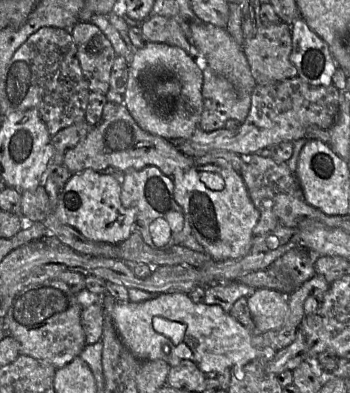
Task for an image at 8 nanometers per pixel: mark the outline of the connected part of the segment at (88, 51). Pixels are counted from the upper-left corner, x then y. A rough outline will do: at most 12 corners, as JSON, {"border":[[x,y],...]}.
{"border":[[91,22],[70,33],[90,91],[106,95],[117,56]]}

